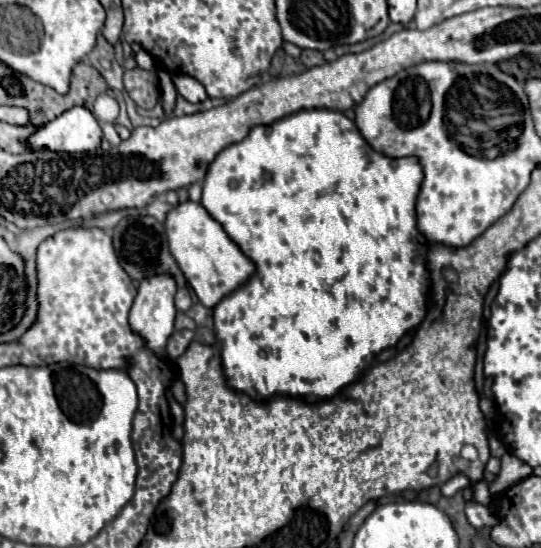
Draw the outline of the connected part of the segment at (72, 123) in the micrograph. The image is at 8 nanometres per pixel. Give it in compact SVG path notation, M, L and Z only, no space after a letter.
M73 106L55 120L39 128L31 138L31 150L59 150L59 152L89 152L99 148L103 138L101 124L91 110Z

